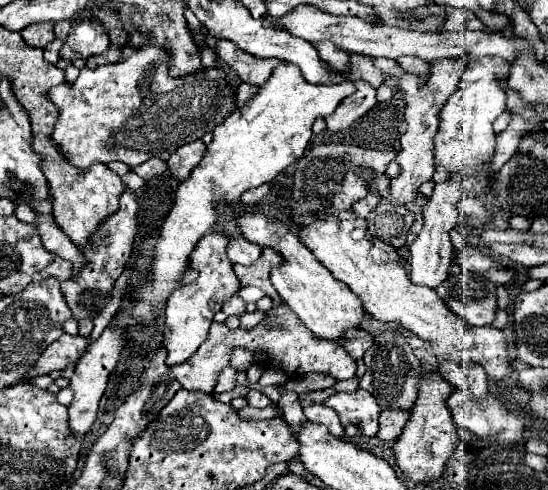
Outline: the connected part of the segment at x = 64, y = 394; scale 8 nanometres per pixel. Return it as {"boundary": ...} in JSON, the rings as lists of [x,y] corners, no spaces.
{"boundary":[[[54,382],[48,386],[47,390],[54,393],[57,396],[57,401],[64,406],[68,406],[73,399],[73,392],[71,389],[61,389]]]}

